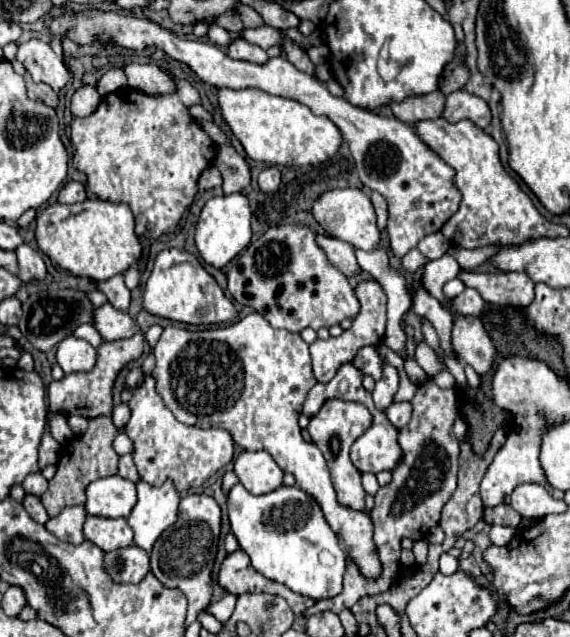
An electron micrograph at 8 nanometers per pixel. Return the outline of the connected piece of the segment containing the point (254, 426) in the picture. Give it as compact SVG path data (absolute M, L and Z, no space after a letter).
M250 313L238 323L218 329L188 331L170 325L162 331L152 353L156 359L156 367L152 371L152 377L156 379L156 391L164 399L166 407L174 413L174 417L180 423L194 427L226 429L234 437L234 443L246 451L268 451L272 459L278 463L278 467L284 473L292 473L296 477L296 485L304 493L316 499L316 503L324 513L324 519L336 533L340 545L344 547L350 561L354 561L358 571L370 581L378 579L378 575L382 573L382 565L372 537L374 535L372 519L364 511L356 511L338 503L324 457L320 455L318 447L314 447L314 443L306 443L302 439L298 427L298 417L302 413L302 403L306 399L306 393L316 385L310 367L308 345L302 341L300 333L290 333L286 329L272 329L272 325L260 313Z

